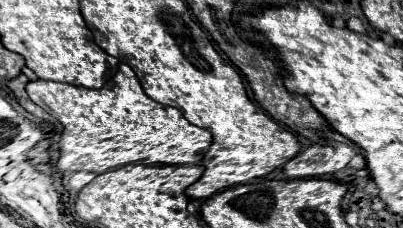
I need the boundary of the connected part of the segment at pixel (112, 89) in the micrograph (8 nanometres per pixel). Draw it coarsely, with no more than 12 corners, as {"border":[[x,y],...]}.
{"border":[[122,63],[102,89],[38,79],[62,171],[194,165],[210,131]]}

